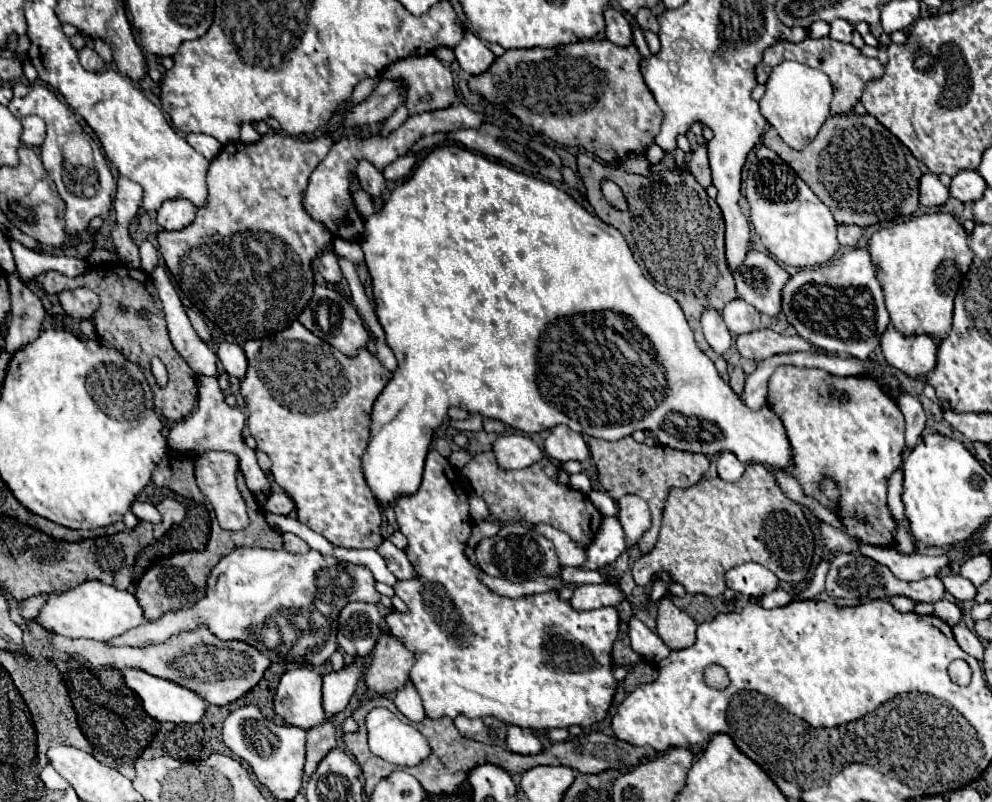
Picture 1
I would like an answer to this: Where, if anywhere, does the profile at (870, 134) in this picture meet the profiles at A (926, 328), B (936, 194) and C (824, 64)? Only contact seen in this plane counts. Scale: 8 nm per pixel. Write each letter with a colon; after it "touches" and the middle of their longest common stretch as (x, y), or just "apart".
A: touches (903, 217)
B: touches (918, 188)
C: touches (842, 113)

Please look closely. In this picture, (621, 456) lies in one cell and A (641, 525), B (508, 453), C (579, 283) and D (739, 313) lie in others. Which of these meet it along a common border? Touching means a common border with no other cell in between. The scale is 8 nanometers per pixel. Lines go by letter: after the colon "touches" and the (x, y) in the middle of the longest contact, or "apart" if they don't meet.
A: touches (648, 509)
B: apart
C: touches (683, 450)
D: apart

